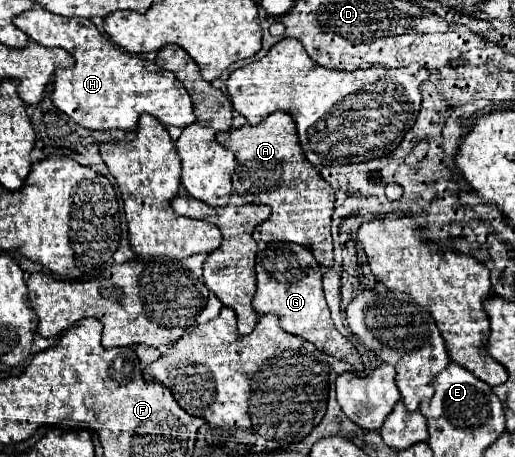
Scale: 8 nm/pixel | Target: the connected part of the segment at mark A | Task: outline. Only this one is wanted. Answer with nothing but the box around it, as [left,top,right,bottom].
[216,111,334,267]

